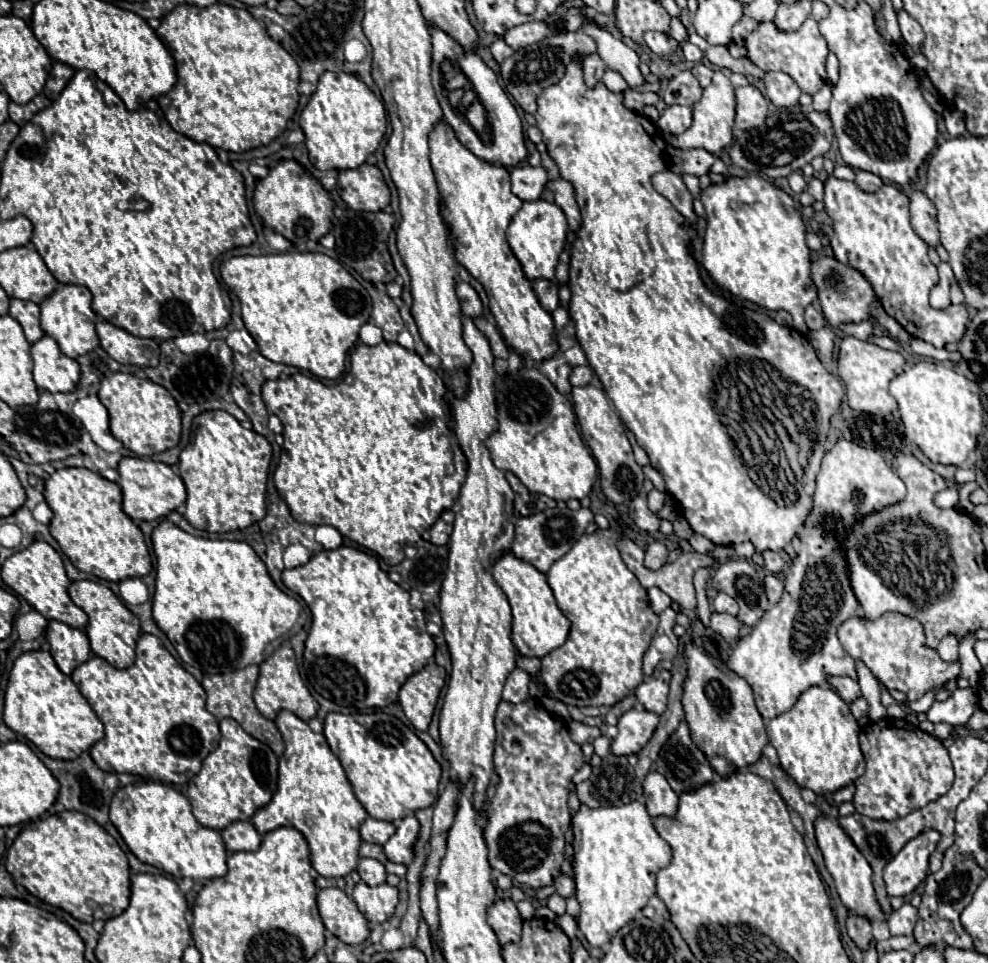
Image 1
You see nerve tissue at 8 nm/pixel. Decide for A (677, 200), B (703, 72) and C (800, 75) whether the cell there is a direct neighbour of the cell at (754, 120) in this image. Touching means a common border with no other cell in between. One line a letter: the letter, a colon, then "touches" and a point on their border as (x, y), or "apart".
A: apart
B: apart
C: apart

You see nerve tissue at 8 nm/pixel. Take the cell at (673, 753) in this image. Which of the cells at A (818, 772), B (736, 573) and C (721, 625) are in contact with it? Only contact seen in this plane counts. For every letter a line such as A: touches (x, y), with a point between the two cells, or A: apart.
A: apart
B: apart
C: apart

